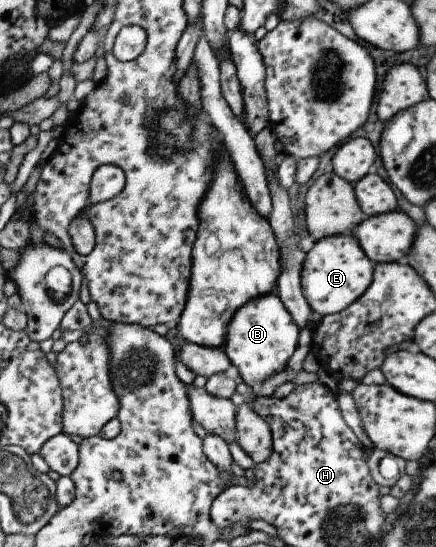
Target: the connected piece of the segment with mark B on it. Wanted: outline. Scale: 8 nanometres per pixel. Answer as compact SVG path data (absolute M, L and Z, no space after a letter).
M278 292L262 295L261 298L246 303L233 316L229 328L225 350L245 384L250 387L256 382L264 383L266 379L288 367L301 338L301 328Z

